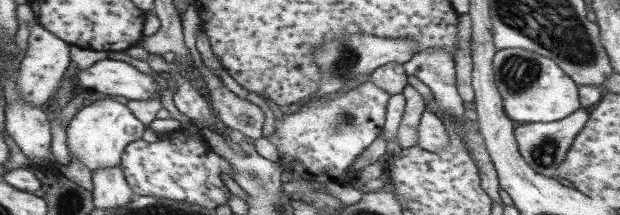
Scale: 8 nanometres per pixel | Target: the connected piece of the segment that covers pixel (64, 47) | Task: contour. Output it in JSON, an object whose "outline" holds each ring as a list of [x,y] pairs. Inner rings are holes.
{"outline":[[[38,23],[31,29],[31,35],[29,38],[29,50],[24,59],[22,59],[22,71],[19,79],[19,88],[23,91],[21,93],[29,102],[34,105],[44,106],[44,103],[48,103],[50,99],[53,99],[53,94],[60,89],[66,73],[70,71],[72,67],[72,51],[70,51],[70,43],[64,41],[58,37],[57,34],[52,33],[49,29],[46,29],[44,25]]]}

